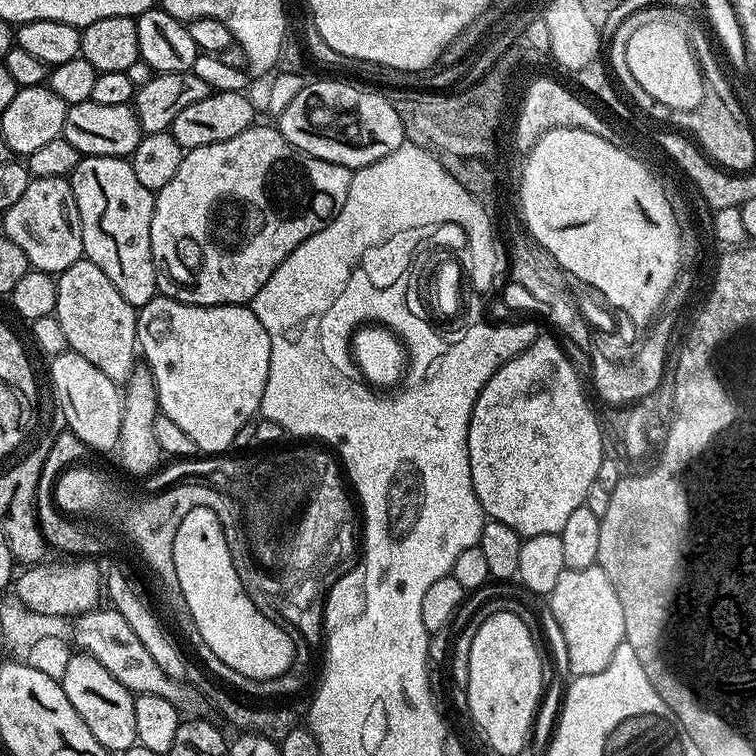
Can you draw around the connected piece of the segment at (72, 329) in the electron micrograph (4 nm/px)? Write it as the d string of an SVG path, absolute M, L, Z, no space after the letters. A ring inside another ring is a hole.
M87 258L74 262L74 266L56 276L54 315L58 326L62 326L62 334L66 334L69 349L98 366L98 370L117 386L123 385L138 367L136 314L137 309L114 290L114 282L110 282L110 278L106 278L106 274Z

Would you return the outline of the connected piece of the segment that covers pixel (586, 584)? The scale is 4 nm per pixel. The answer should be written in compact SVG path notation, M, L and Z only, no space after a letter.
M598 566L567 569L554 582L554 590L548 593L546 603L560 627L571 675L589 676L606 670L610 658L614 658L614 650L625 643L622 606L618 594L614 594L614 586L610 586L610 578Z

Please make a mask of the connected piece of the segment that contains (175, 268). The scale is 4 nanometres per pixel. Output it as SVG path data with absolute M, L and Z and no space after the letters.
M253 126L242 130L242 134L234 134L234 138L226 138L226 142L214 142L210 146L198 146L197 148L187 149L182 158L182 163L179 164L177 172L174 173L174 178L170 178L170 182L166 182L166 186L162 186L159 192L155 193L154 214L150 218L150 250L152 251L152 261L156 267L156 286L159 295L168 296L170 299L177 300L183 304L201 304L202 306L214 306L215 304L247 305L254 298L254 294L258 294L258 290L262 290L262 286L266 286L270 274L274 274L274 270L278 270L278 266L282 266L282 262L286 262L286 258L290 254L294 254L294 250L298 250L298 246L302 246L302 242L306 242L306 238L318 234L318 230L325 228L338 214L338 210L342 210L342 206L346 206L346 194L350 194L350 182L352 181L353 169L347 168L346 166L338 166L334 162L319 160L310 154L306 154L302 150L298 150L294 146L290 146L290 142L286 142L286 138L280 133L279 127L260 127L261 126Z

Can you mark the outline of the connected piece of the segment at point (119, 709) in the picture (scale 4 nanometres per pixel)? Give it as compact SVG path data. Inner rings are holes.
M74 654L70 662L66 662L66 674L63 681L66 698L70 698L70 706L78 710L82 722L90 726L90 734L98 738L98 742L109 754L122 754L127 748L136 744L136 727L134 726L134 696L128 691L114 674L110 674L102 662L93 656Z

